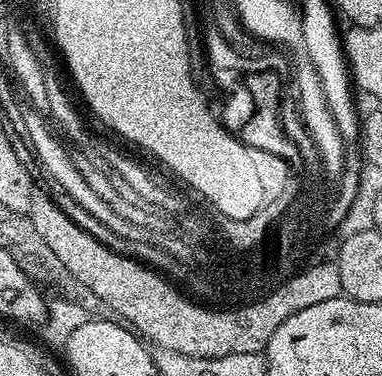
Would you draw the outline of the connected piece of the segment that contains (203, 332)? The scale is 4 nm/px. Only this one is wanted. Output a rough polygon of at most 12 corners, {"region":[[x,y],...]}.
{"region":[[46,194],[29,215],[66,269],[148,345],[262,353],[285,318],[343,295],[338,263],[218,312],[113,254]]}

